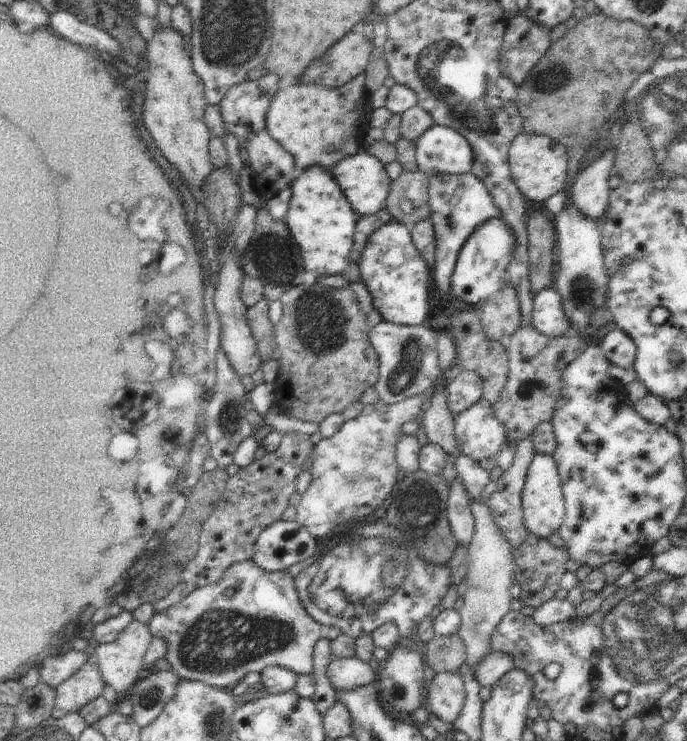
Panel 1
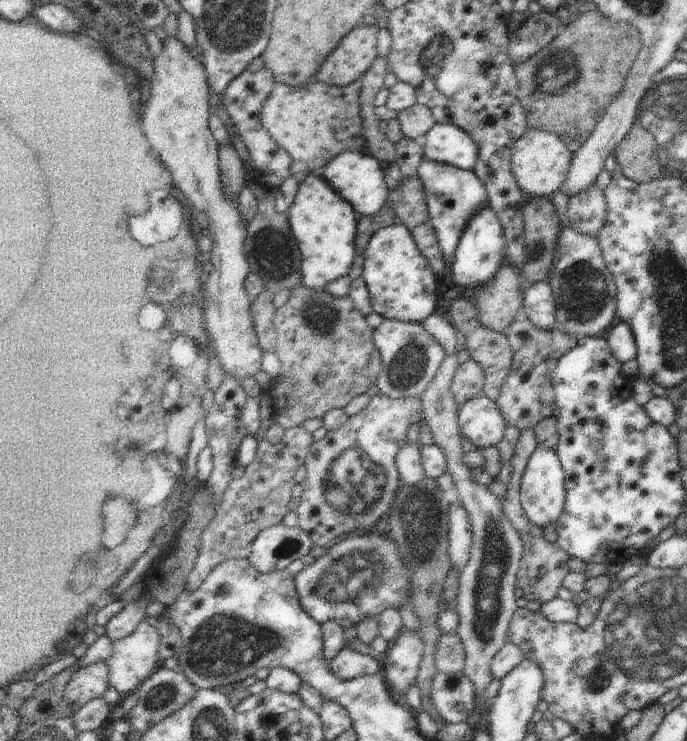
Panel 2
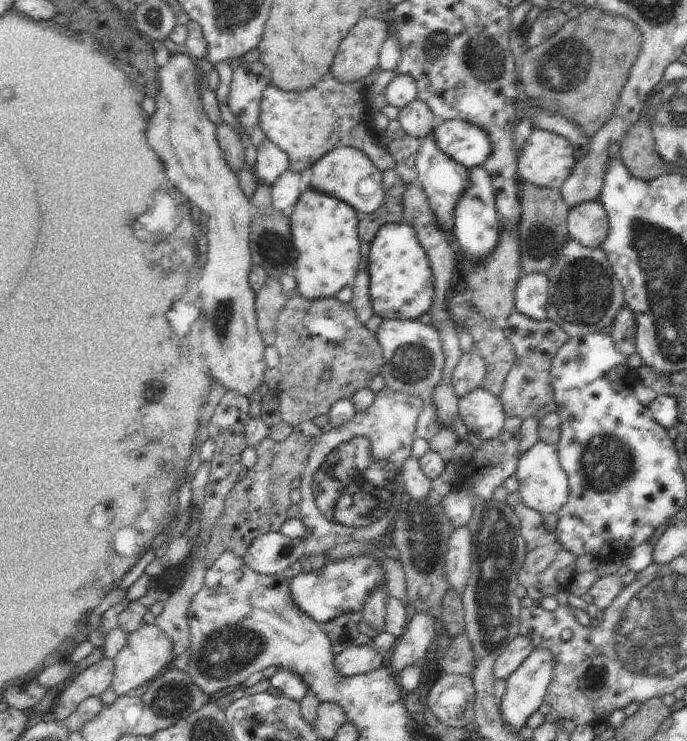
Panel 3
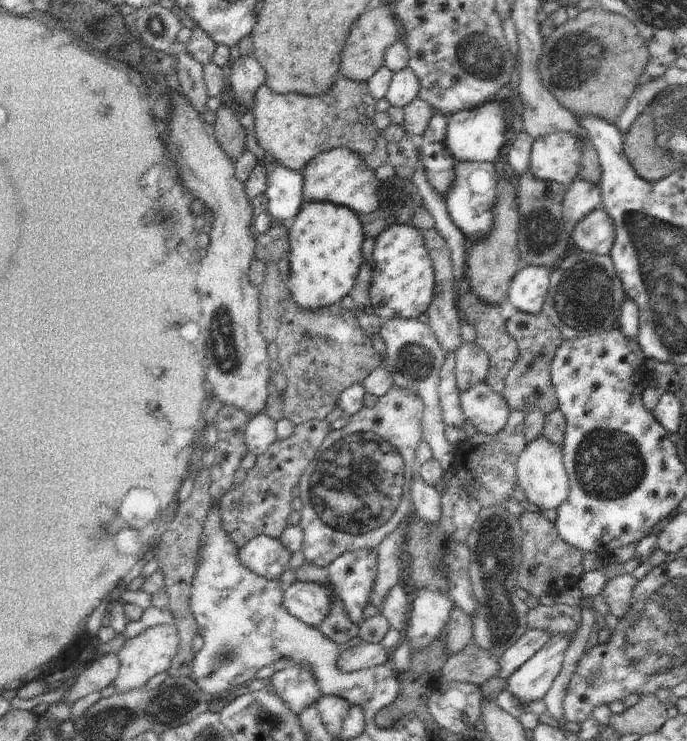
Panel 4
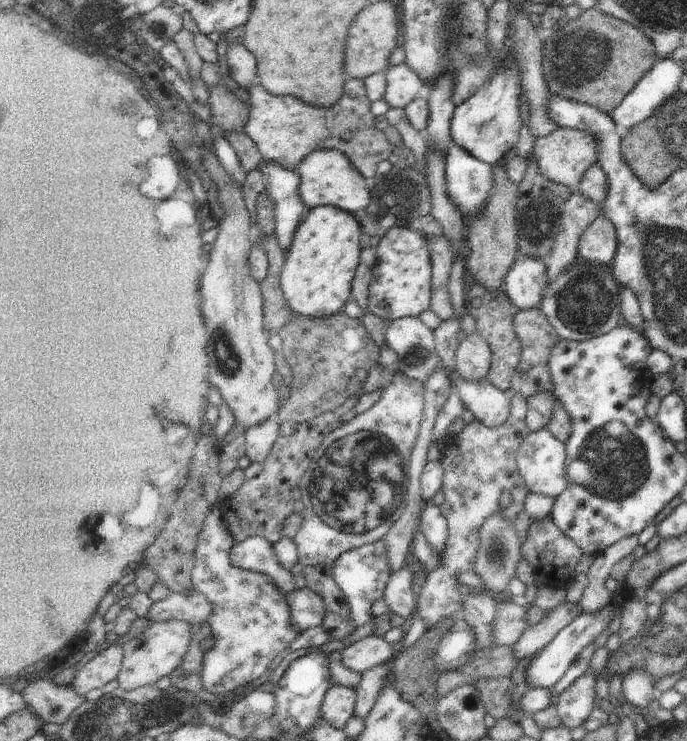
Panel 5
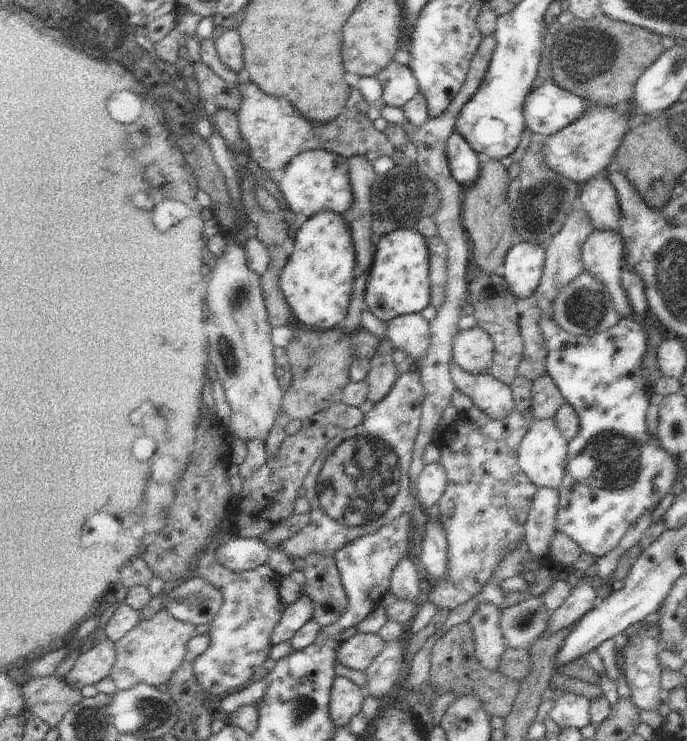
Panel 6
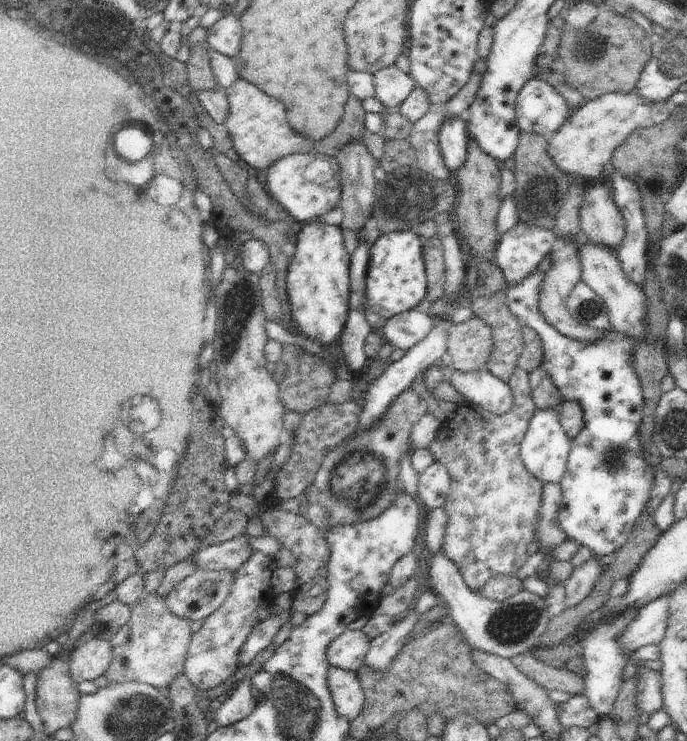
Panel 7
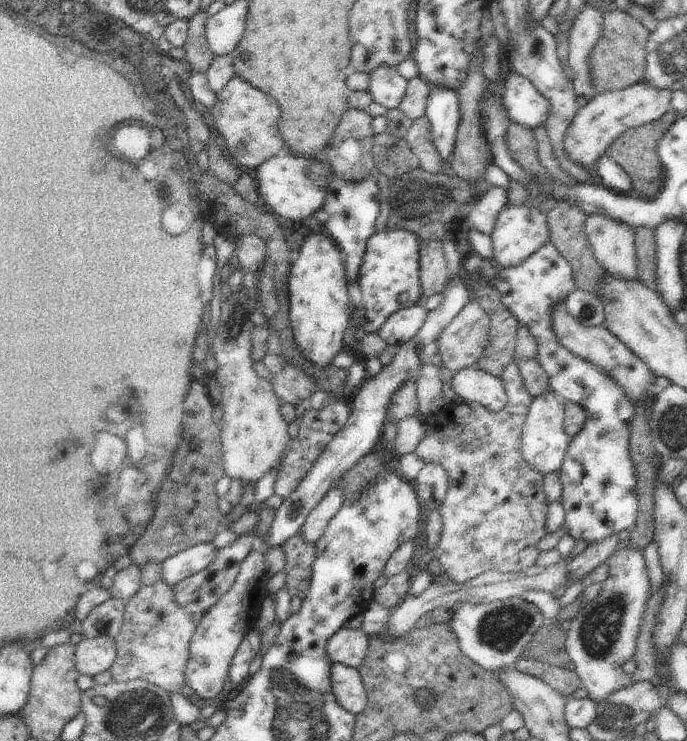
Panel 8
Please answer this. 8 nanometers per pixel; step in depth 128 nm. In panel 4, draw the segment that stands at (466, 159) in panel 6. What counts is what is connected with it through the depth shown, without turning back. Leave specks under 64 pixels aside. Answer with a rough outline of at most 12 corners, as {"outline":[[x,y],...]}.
{"outline":[[458,161],[445,198],[469,243],[493,226],[493,163]]}

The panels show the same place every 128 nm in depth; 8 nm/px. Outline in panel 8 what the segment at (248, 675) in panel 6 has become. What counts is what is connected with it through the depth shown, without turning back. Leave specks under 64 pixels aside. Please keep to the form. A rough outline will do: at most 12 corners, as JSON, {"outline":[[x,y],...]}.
{"outline":[[252,549],[230,590],[203,613],[185,682],[214,698],[255,628],[269,579]]}

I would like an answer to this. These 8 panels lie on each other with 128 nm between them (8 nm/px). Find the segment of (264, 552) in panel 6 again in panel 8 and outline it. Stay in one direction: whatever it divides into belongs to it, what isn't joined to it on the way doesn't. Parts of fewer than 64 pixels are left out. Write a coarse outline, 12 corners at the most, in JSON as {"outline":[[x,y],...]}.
{"outline":[[208,541],[161,564],[161,580],[174,587],[208,568],[220,548]]}

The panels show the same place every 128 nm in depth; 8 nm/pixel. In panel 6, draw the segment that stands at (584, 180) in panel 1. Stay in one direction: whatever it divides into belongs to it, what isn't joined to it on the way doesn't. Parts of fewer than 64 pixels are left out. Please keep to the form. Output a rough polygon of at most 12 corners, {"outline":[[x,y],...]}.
{"outline":[[596,228],[583,270],[606,286],[620,319],[633,316],[622,288],[620,231]]}

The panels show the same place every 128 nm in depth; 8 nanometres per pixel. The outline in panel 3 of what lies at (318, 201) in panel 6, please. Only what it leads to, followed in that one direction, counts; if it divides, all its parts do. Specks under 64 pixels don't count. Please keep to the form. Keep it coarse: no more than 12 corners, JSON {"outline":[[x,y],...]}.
{"outline":[[340,147],[299,176],[360,215],[382,206],[381,170],[365,152]]}

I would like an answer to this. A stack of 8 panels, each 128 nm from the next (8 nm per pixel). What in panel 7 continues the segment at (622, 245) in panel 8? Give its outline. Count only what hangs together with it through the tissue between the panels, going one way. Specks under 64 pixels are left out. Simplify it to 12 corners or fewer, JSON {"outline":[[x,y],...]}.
{"outline":[[606,181],[587,190],[580,207],[581,233],[619,248],[625,220]]}

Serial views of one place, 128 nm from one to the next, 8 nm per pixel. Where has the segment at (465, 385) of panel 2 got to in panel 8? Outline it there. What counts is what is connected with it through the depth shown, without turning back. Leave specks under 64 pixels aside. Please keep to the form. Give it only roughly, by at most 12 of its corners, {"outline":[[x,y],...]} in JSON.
{"outline":[[470,299],[438,338],[443,366],[476,364],[490,317]]}

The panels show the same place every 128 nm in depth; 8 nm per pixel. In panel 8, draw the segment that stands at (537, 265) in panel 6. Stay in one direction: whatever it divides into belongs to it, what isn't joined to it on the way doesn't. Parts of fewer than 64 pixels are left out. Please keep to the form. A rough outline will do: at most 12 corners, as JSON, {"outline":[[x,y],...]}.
{"outline":[[506,203],[491,237],[502,269],[553,239],[547,212]]}

